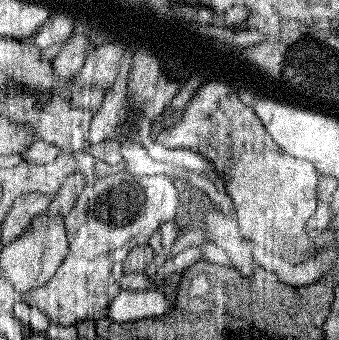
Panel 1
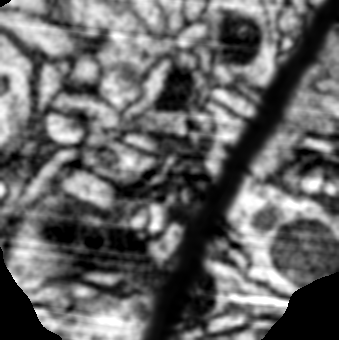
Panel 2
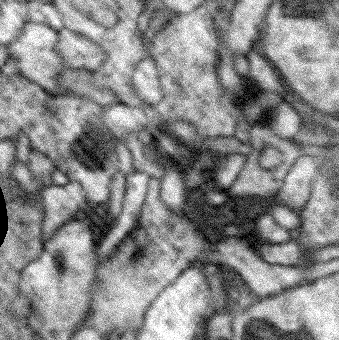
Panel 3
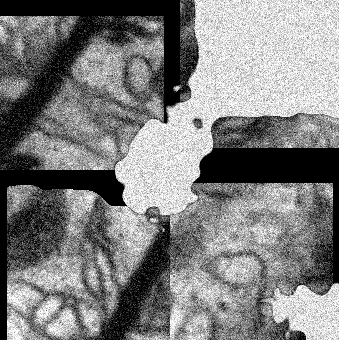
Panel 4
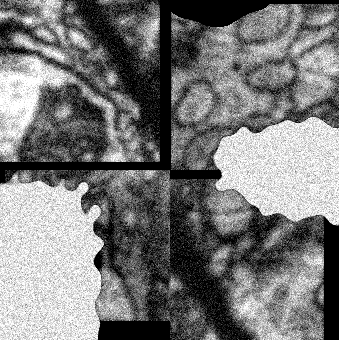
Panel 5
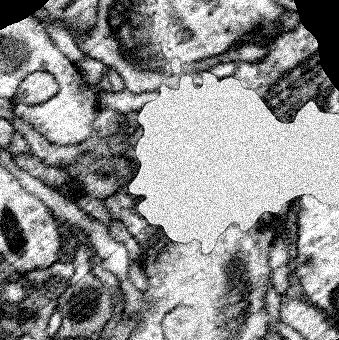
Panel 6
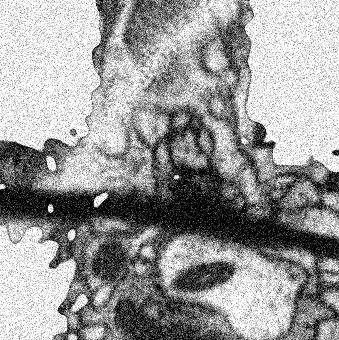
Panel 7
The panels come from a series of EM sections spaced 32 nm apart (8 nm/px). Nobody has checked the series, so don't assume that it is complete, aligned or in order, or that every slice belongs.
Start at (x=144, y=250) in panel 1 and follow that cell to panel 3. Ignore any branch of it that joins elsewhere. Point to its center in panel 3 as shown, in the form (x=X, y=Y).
(x=41, y=166)

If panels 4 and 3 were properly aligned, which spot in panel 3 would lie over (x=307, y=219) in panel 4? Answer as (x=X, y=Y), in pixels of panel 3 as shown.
(x=205, y=144)

